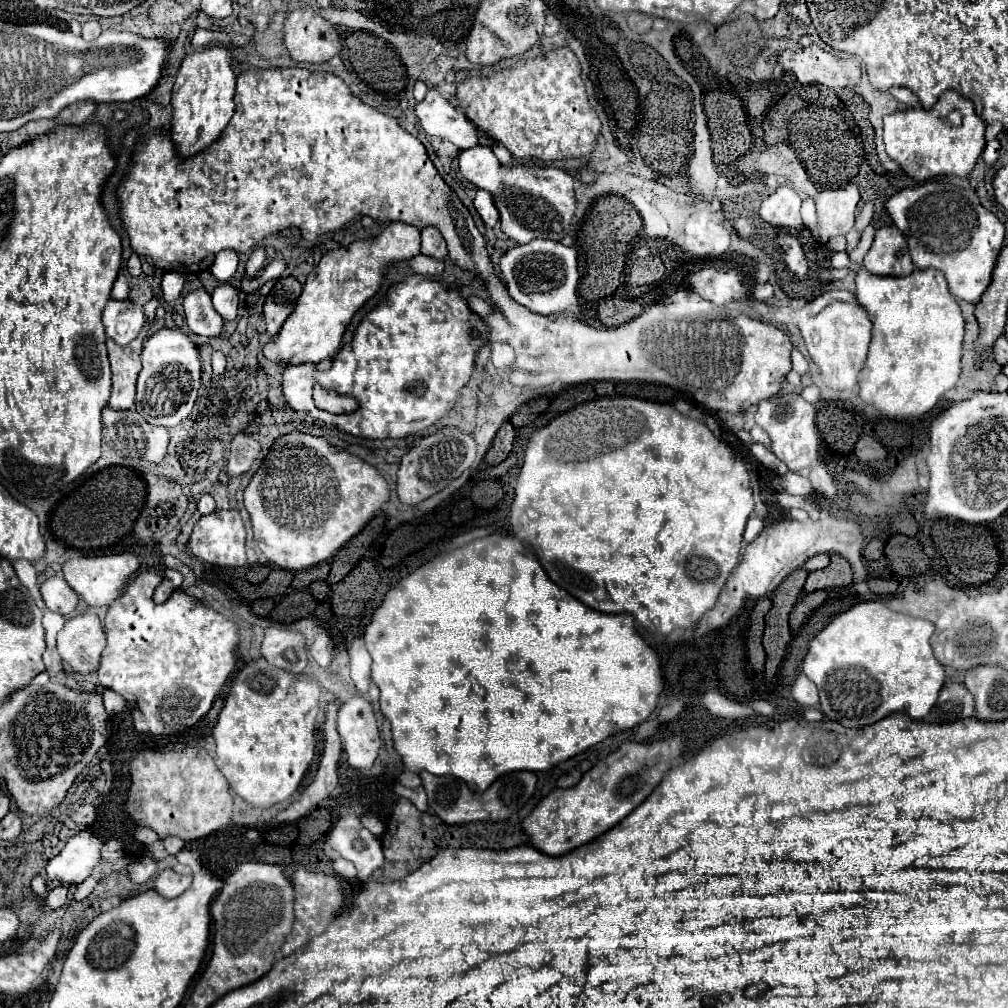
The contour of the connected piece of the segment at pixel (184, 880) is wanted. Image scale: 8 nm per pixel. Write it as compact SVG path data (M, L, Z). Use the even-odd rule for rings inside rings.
M164 868L158 874L158 878L154 882L154 888L164 898L176 898L190 886L190 882L192 882L192 876L182 876L182 874L174 872L172 868Z

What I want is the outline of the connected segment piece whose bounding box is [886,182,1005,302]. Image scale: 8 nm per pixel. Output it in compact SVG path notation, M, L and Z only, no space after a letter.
M928 182L894 194L886 202L886 210L894 220L894 226L904 232L916 268L944 270L954 298L966 302L980 300L980 296L990 284L996 256L1004 244L1005 237L1004 224L992 212L988 212L984 206L982 210L946 210L946 234L972 234L972 236L946 236L944 234L944 188L938 190L938 182Z

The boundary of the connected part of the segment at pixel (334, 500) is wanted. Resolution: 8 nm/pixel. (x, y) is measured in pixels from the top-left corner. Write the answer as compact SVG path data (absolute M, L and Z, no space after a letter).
M290 432L276 438L244 490L244 508L250 514L254 542L274 566L288 570L304 570L332 556L352 536L356 536L390 498L390 488L376 468L352 456L346 450L330 446L326 440Z

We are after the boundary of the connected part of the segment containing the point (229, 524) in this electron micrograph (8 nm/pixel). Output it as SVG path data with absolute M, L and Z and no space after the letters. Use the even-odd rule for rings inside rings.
M216 510L198 520L198 524L194 526L194 532L190 536L188 548L194 556L198 556L210 564L236 568L236 566L246 566L244 540L246 540L246 530L244 530L240 512L238 510Z

